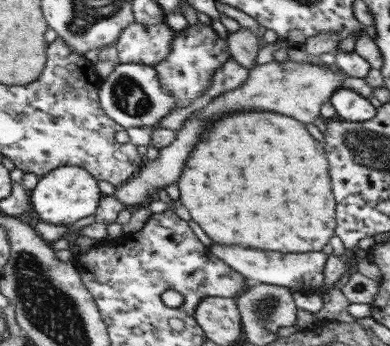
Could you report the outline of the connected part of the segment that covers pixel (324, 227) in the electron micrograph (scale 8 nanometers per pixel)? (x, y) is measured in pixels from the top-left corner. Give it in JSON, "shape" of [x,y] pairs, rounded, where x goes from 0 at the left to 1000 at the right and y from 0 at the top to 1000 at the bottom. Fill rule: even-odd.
{"shape":[[[608,321],[587,324],[587,332],[567,338],[562,350],[546,350],[531,379],[515,390],[510,413],[500,419],[495,448],[485,454],[474,494],[464,506],[464,523],[456,523],[459,581],[490,610],[495,633],[526,662],[523,673],[556,702],[587,702],[587,708],[628,708],[628,714],[659,714],[659,720],[685,720],[685,725],[715,725],[721,731],[782,731],[823,725],[833,708],[854,708],[854,685],[864,685],[859,639],[859,569],[849,552],[849,506],[844,506],[844,465],[838,465],[838,436],[833,416],[803,396],[803,373],[792,361],[772,358],[746,338],[728,329],[692,321]]]}

